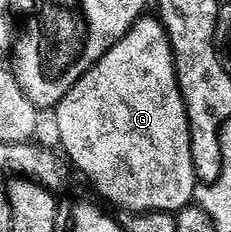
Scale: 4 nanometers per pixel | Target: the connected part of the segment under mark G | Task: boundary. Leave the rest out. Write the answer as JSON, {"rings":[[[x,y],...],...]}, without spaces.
{"rings":[[[145,16],[138,19],[130,28],[130,32],[126,32],[126,36],[122,40],[118,40],[118,44],[114,44],[114,48],[107,50],[102,56],[102,60],[98,60],[98,64],[94,64],[94,68],[90,68],[90,72],[86,72],[86,76],[82,76],[82,80],[78,80],[78,84],[74,84],[74,88],[70,88],[70,92],[66,92],[60,105],[55,107],[55,112],[58,116],[63,152],[65,151],[72,157],[73,164],[92,181],[93,188],[110,205],[117,206],[120,210],[128,210],[124,212],[133,215],[153,214],[155,210],[179,212],[193,201],[198,181],[194,172],[194,160],[191,158],[190,124],[184,97],[176,79],[176,61],[172,55],[172,45],[164,23],[160,21],[159,17]]]}

